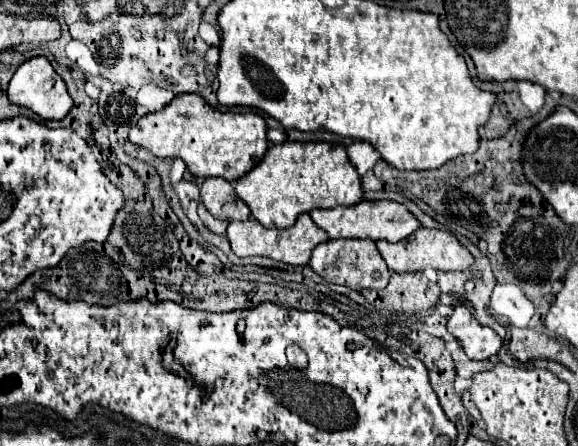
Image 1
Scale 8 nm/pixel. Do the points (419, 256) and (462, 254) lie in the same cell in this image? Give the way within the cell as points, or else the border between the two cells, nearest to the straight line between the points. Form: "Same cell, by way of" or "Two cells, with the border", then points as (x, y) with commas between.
Same cell, by way of (440, 262)

